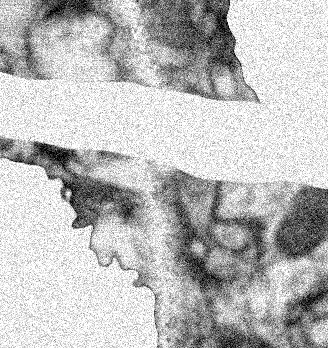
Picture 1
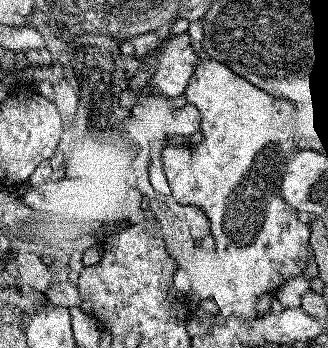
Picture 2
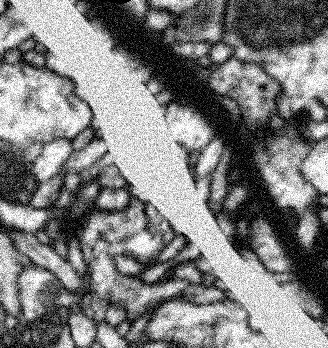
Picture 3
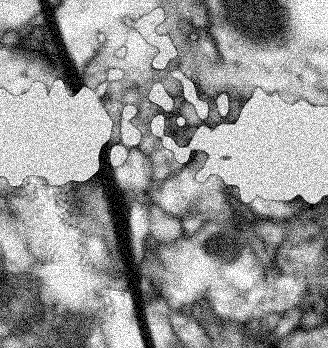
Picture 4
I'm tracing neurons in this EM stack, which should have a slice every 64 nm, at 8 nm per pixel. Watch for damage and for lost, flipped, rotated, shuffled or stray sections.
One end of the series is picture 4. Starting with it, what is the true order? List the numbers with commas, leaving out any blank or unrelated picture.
4, 3, 1, 2

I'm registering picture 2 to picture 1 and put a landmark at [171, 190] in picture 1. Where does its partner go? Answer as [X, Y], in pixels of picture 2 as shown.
[151, 221]

